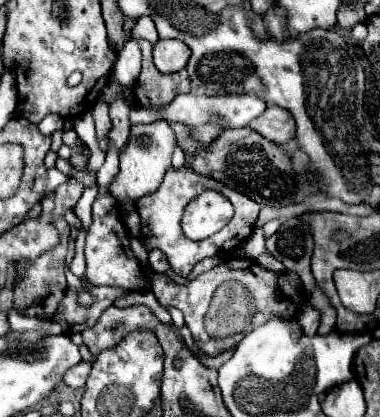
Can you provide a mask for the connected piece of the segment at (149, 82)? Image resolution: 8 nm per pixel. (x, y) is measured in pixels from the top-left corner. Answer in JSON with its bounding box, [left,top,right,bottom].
[135,39,189,107]

